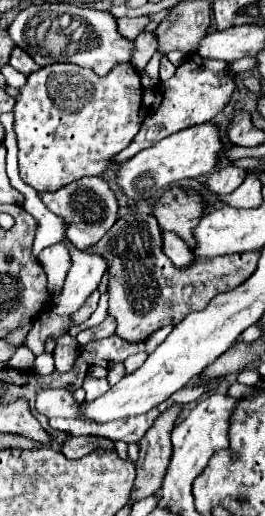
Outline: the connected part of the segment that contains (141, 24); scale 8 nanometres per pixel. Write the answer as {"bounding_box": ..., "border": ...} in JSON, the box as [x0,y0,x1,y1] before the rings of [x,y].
{"bounding_box":[117,16,151,40],"border":[[[147,16],[136,18],[122,17],[117,19],[118,32],[127,39],[134,40],[142,29],[151,21]]]}

